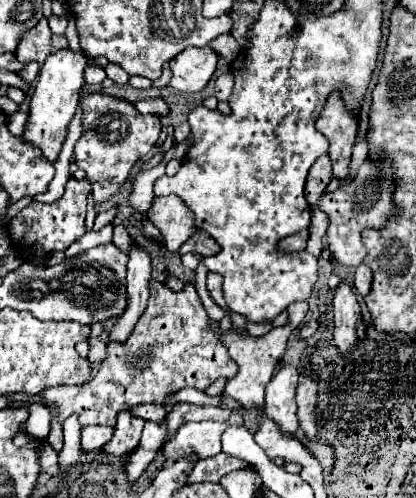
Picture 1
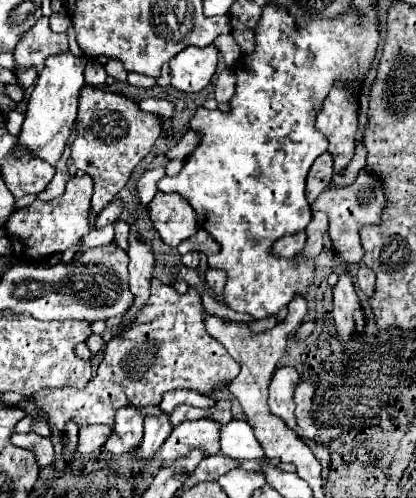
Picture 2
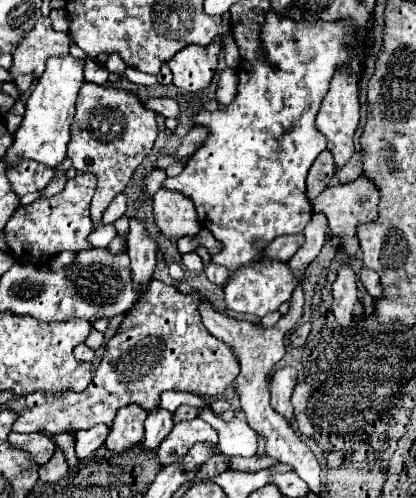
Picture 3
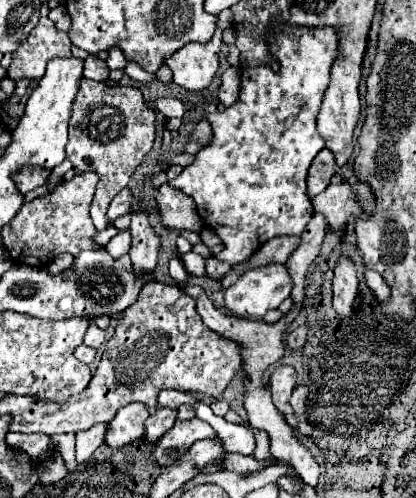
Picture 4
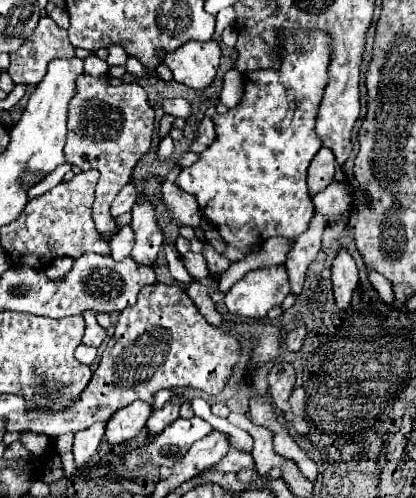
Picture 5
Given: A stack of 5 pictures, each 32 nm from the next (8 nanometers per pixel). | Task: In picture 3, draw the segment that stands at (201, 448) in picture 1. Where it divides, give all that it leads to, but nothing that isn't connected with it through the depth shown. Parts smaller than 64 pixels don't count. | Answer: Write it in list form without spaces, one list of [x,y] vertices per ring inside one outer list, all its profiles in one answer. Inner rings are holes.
[[[200,418],[178,422],[178,424],[174,424],[172,432],[160,442],[156,458],[160,460],[162,466],[174,464],[196,442],[210,442],[212,446],[216,446],[218,444],[218,434],[208,422],[204,422]]]

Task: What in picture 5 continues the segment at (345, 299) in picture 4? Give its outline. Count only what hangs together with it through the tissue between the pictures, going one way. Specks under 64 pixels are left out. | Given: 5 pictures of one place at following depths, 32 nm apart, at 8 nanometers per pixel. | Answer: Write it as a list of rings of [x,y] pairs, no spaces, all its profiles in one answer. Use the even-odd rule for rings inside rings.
[[[340,248],[334,262],[332,262],[332,286],[334,286],[334,298],[338,308],[346,310],[352,298],[352,292],[358,284],[358,268],[356,260],[346,248]]]

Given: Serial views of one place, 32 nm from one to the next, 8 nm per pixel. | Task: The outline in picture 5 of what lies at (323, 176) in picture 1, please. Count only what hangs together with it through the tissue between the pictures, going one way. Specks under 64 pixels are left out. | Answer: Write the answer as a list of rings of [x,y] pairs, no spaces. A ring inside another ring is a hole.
[[[322,148],[320,152],[316,152],[307,170],[307,186],[310,194],[314,196],[320,190],[324,190],[328,184],[332,184],[334,172],[336,172],[336,160],[332,156],[332,150]]]

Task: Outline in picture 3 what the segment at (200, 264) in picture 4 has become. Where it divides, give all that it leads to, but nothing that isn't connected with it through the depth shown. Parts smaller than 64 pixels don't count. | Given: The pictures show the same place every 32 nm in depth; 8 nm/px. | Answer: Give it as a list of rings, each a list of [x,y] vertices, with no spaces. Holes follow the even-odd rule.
[[[196,252],[184,254],[184,256],[182,256],[182,262],[184,262],[184,266],[186,266],[190,272],[196,272],[196,274],[204,272],[204,262],[202,262],[202,258],[200,258]]]

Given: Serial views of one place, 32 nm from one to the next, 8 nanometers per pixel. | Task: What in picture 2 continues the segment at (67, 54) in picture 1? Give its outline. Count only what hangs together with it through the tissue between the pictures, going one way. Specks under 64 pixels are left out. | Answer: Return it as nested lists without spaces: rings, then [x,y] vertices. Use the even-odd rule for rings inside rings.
[[[70,52],[56,54],[46,60],[44,70],[38,74],[36,86],[28,100],[26,118],[22,124],[22,130],[18,134],[18,148],[26,150],[28,154],[36,156],[38,160],[44,160],[52,166],[58,164],[58,160],[64,154],[66,142],[70,138],[70,128],[76,120],[76,108],[78,108],[78,94],[84,86],[84,69],[86,58],[76,58]]]

